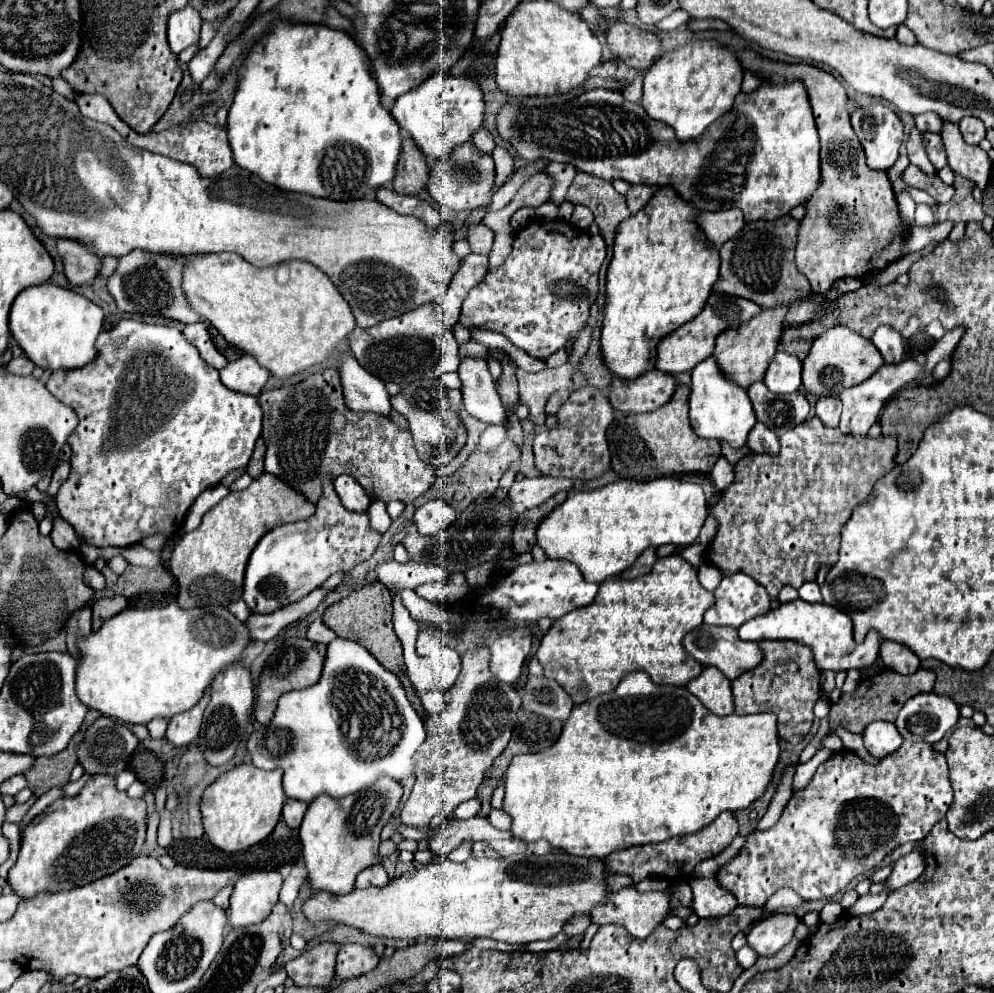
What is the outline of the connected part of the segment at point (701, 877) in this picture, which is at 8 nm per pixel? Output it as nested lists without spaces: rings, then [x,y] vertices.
[[[737,837],[723,853],[719,853],[719,857],[707,859],[695,867],[691,875],[691,889],[693,889],[691,911],[697,917],[705,917],[705,919],[723,917],[737,907],[735,897],[731,897],[731,893],[727,893],[725,889],[719,889],[715,881],[715,869],[734,859],[739,849],[745,845],[745,841],[747,837]]]

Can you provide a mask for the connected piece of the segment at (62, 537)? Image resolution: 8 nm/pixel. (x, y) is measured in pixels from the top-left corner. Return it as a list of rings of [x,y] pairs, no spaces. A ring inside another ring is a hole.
[[[46,507],[46,517],[49,517],[53,522],[53,531],[51,531],[51,539],[53,539],[53,545],[59,547],[59,549],[79,549],[79,539],[73,531],[73,527],[59,519],[59,516],[53,514],[49,507]]]

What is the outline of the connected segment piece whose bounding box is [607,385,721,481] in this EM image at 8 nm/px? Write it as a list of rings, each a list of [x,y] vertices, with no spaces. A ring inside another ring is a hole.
[[[679,385],[663,407],[643,415],[617,417],[607,429],[611,467],[623,479],[647,481],[669,473],[709,473],[721,455],[717,439],[699,437],[689,425],[689,387]]]

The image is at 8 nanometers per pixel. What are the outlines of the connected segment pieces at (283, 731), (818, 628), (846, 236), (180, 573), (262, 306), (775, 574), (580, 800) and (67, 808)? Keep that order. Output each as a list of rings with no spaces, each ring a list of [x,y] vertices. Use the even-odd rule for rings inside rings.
[[[337,637],[327,645],[319,681],[311,687],[283,693],[273,719],[263,727],[255,727],[249,735],[247,751],[255,767],[283,769],[283,789],[289,799],[309,803],[319,793],[331,797],[357,793],[359,789],[373,785],[379,775],[389,775],[397,781],[415,775],[413,755],[423,741],[423,721],[411,707],[397,675],[387,671],[359,643]],[[375,691],[379,691],[379,701],[383,701],[383,721],[381,709],[375,705],[375,711],[369,713],[371,717],[365,717],[367,723],[361,725],[359,739],[353,741],[341,731],[339,719],[343,717],[345,707],[355,705],[353,701],[373,701],[371,695],[375,695]]]
[[[795,599],[789,603],[781,603],[777,609],[767,611],[765,615],[753,617],[747,623],[743,623],[739,629],[739,639],[743,641],[765,641],[765,639],[791,639],[799,641],[807,647],[811,647],[815,655],[815,663],[821,671],[849,671],[849,669],[865,669],[869,667],[879,653],[879,633],[871,631],[867,633],[863,643],[853,641],[853,629],[851,629],[851,619],[827,605],[827,603],[807,603],[803,599]]]
[[[743,51],[741,63],[761,79],[775,83],[801,79],[807,85],[821,137],[821,183],[815,195],[807,199],[805,217],[799,221],[797,269],[809,279],[811,291],[827,293],[841,279],[861,279],[897,261],[903,255],[909,229],[899,215],[895,191],[887,173],[867,167],[867,155],[849,123],[847,93],[843,85],[817,67],[805,63],[773,63],[761,59],[753,51]],[[881,183],[887,183],[887,187]]]
[[[261,473],[243,491],[231,491],[205,513],[199,529],[185,533],[173,549],[169,569],[179,585],[177,603],[187,609],[205,605],[227,607],[241,599],[245,565],[259,539],[275,525],[307,519],[313,513],[315,503],[271,473]]]
[[[207,253],[207,255],[175,255],[185,259],[183,267],[183,293],[189,307],[207,319],[233,347],[253,355],[259,365],[279,379],[287,379],[305,371],[343,347],[355,327],[353,313],[329,277],[307,261],[291,261],[287,283],[277,281],[277,267],[255,267],[237,253]]]
[[[817,417],[783,431],[779,443],[781,451],[777,455],[753,453],[735,465],[735,481],[723,491],[719,503],[711,507],[719,529],[707,551],[707,561],[719,567],[723,575],[737,571],[747,573],[755,577],[771,597],[777,597],[779,589],[785,585],[799,589],[805,581],[815,581],[823,563],[835,565],[843,525],[853,509],[869,497],[875,481],[895,467],[893,459],[897,453],[895,437],[851,437],[839,433],[839,429],[825,427]]]
[[[629,673],[627,677],[623,677],[623,681],[617,685],[615,691],[599,695],[591,701],[585,701],[585,703],[573,707],[569,719],[563,723],[563,731],[553,747],[549,747],[541,753],[513,757],[513,761],[505,773],[505,797],[503,797],[503,811],[513,817],[511,833],[517,839],[523,839],[527,843],[545,839],[553,847],[559,847],[559,849],[567,851],[569,855],[583,855],[583,857],[607,857],[607,853],[613,853],[615,849],[625,849],[629,845],[657,843],[657,841],[665,841],[667,837],[683,837],[683,835],[695,833],[695,831],[703,829],[705,825],[709,825],[719,813],[747,809],[755,799],[759,799],[765,793],[765,789],[771,781],[773,769],[779,761],[779,751],[781,751],[775,723],[777,723],[777,717],[773,713],[757,713],[757,715],[731,713],[727,717],[713,715],[685,687],[657,685],[647,677],[647,673]]]
[[[93,775],[79,795],[57,799],[23,829],[19,857],[7,883],[19,897],[31,899],[43,891],[55,893],[97,881],[141,855],[145,827],[145,801],[117,791],[113,775]]]

